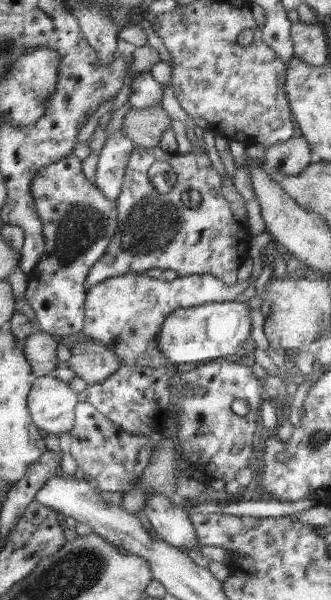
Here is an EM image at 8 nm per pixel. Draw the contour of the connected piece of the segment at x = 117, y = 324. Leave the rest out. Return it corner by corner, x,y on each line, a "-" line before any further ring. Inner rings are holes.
128,274
117,278
110,278
87,291
85,302
86,319
83,333
85,339
95,339
102,342
106,347
114,350
122,360
124,366
150,366
157,368
170,364
176,371
185,368
182,363
170,361
161,347
157,346
157,337
161,333
162,324
174,313
180,309
190,307
206,306
208,303
236,302
242,293
248,289
248,280
230,285
225,280
218,279
218,276
210,274
196,275
178,275
171,281
164,280
163,277
152,278
147,274

